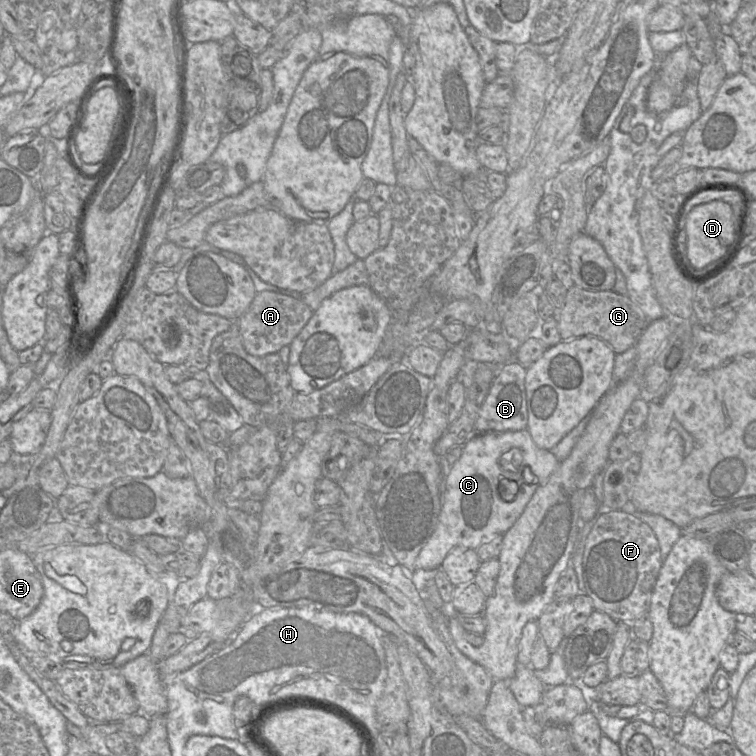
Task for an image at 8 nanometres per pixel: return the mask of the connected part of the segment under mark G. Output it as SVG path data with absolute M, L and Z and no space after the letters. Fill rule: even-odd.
M576 285L567 291L562 309L557 309L558 330L562 340L593 335L606 342L615 354L633 347L647 326L641 308L628 296L610 291L589 291Z

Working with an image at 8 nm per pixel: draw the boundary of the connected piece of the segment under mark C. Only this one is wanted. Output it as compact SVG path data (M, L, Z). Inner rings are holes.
M527 428L517 431L474 433L463 445L462 455L451 465L450 472L443 481L442 506L438 522L434 532L416 558L416 568L421 568L426 571L436 571L441 567L447 554L456 547L477 549L484 541L496 535L503 535L506 533L523 513L526 505L531 500L536 490L540 486L546 484L559 464L560 461L550 450L540 448L535 444ZM512 448L521 450L522 464L523 466L531 468L531 471L534 474L534 481L532 483L527 483L524 480L523 469L522 478L520 480L506 478L507 480L517 482L519 486L515 498L511 501L507 501L501 496L500 482L504 477L504 472L511 474L508 472L511 470L507 470L501 466L501 457Z

